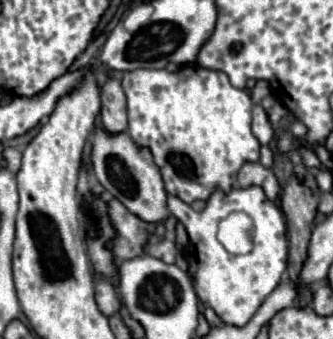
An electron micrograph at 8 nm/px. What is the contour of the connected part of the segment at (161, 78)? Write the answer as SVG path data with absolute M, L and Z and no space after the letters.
M194 64L182 66L176 72L168 70L132 70L122 76L122 90L128 102L128 136L140 148L152 152L154 164L160 168L166 192L178 196L186 204L194 200L208 200L214 188L228 192L244 162L256 162L260 144L250 132L252 98L246 90L234 88L224 72L196 68Z

